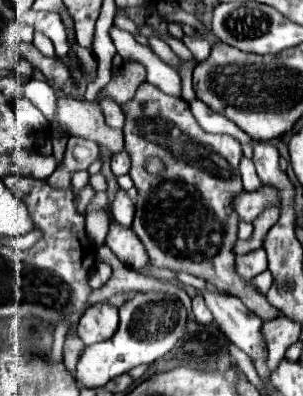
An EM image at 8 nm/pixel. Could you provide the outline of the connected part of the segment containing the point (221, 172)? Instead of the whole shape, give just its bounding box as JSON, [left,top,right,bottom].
[122,82,280,320]

